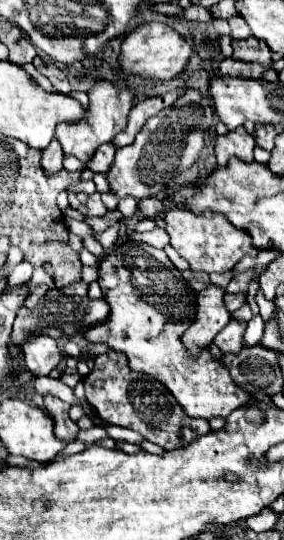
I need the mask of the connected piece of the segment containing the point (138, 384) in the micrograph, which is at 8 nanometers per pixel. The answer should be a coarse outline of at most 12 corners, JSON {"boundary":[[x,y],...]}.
{"boundary":[[92,370],[86,398],[106,424],[164,450],[210,432],[158,380]]}

